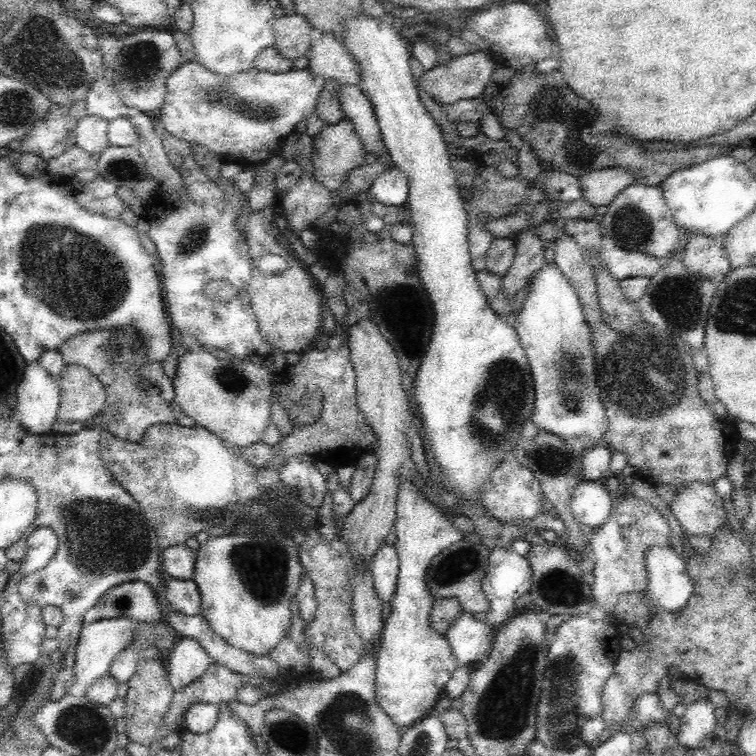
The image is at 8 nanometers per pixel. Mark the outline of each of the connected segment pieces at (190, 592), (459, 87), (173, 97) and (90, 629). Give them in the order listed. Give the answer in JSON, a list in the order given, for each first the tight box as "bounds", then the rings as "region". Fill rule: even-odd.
[{"bounds":[158,578,202,616],"region":[[[166,578],[166,580],[170,580],[170,582],[165,582],[164,586],[162,586],[162,593],[158,594],[160,597],[160,602],[163,604],[165,610],[178,611],[188,616],[199,615],[202,611],[201,594],[199,592],[198,586],[193,582],[193,580],[171,578]]]},{"bounds":[417,51,494,104],"region":[[[474,51],[470,54],[454,56],[448,63],[434,66],[428,70],[417,82],[417,89],[430,94],[438,104],[451,104],[461,99],[482,98],[482,94],[492,79],[494,72],[493,57],[489,52]]]},{"bounds":[158,60,328,164],"region":[[[192,60],[180,64],[170,74],[165,102],[158,114],[166,133],[208,149],[223,163],[261,164],[279,153],[290,134],[315,113],[328,81],[310,72],[310,68],[276,74],[253,67],[226,76],[212,73]]]},{"bounds":[74,617,142,688],"region":[[[128,617],[99,619],[97,622],[84,625],[75,652],[74,679],[76,683],[86,688],[98,678],[109,675],[108,670],[114,657],[133,643],[140,626],[142,626],[140,621],[134,621]]]}]

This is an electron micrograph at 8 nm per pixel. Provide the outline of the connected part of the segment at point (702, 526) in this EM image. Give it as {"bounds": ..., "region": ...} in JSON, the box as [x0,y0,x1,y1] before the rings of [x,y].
{"bounds":[669,480,729,538],"region":[[[694,480],[678,489],[669,508],[680,521],[685,538],[712,538],[712,534],[724,526],[729,504],[720,499],[713,484]]]}

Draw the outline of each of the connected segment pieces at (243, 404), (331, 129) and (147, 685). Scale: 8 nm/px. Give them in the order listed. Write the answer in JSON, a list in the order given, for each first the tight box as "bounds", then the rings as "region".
[{"bounds":[172,347,272,450],"region":[[[204,347],[186,350],[186,354],[178,358],[172,379],[175,390],[173,401],[195,420],[196,425],[242,450],[260,443],[264,430],[271,422],[272,376],[270,370],[255,359],[233,358],[223,354],[216,356]]]},{"bounds":[310,118,367,205],"region":[[[346,118],[334,125],[325,124],[322,130],[311,138],[314,143],[314,150],[310,156],[315,168],[314,177],[326,190],[331,192],[334,205],[336,205],[336,202],[341,200],[339,197],[342,182],[348,178],[349,172],[354,167],[364,164],[364,156],[367,152],[356,133],[354,124]]]},{"bounds":[125,657,174,746],"region":[[[141,657],[136,666],[136,672],[128,682],[128,694],[125,697],[125,721],[126,732],[130,742],[150,746],[158,732],[164,726],[164,716],[170,706],[171,698],[174,695],[169,677],[162,661],[156,659],[144,659]]]}]

